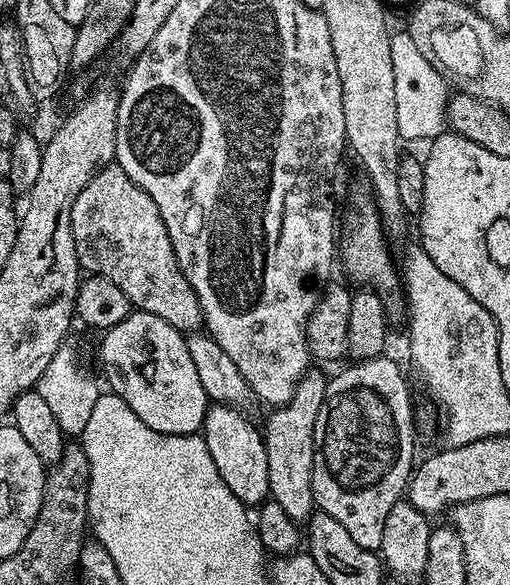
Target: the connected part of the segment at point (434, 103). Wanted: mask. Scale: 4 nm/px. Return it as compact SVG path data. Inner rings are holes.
M405 34L391 35L392 74L396 74L396 126L403 141L429 142L444 130L448 81L416 50L412 38Z

